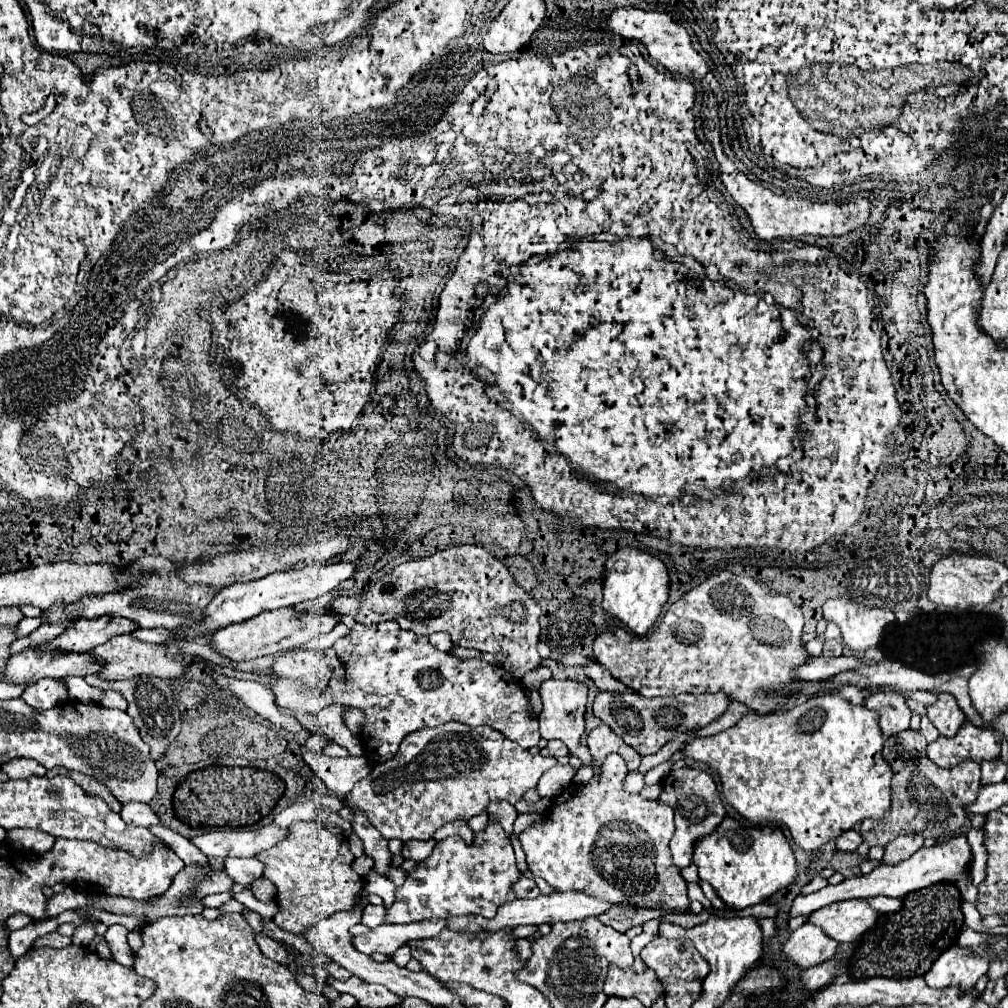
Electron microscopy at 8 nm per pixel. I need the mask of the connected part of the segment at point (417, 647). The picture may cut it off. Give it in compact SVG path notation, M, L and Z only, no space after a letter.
M384 621L384 623L376 623L372 625L350 623L350 631L348 631L348 635L340 637L340 639L338 639L338 641L336 641L328 651L326 651L326 659L328 659L328 667L330 667L330 671L332 671L332 677L330 677L330 685L328 685L326 691L320 693L320 695L318 695L318 691L310 691L310 689L306 689L298 679L278 677L272 669L260 669L258 675L274 679L274 687L272 687L272 691L274 691L274 697L276 697L276 705L282 707L282 709L290 709L290 711L300 711L300 713L318 715L322 709L334 705L334 701L338 701L338 699L344 699L344 701L346 701L346 707L344 707L342 719L344 719L345 714L348 713L350 709L358 709L358 711L364 715L364 725L362 725L362 729L360 729L360 741L364 743L364 753L368 755L368 759L372 759L372 761L376 761L376 763L384 763L386 759L392 759L394 753L398 751L402 739L408 737L410 733L420 731L420 729L424 729L424 727L440 727L440 725L450 723L450 721L458 721L458 723L464 723L464 725L470 725L470 727L476 727L476 725L488 725L488 727L500 731L500 733L502 733L504 737L508 737L510 741L516 741L520 747L526 747L526 749L536 747L538 741L540 741L538 723L528 715L528 699L522 695L522 685L520 685L514 677L510 677L510 673L508 673L504 667L490 665L490 663L486 663L484 659L464 659L464 661L460 661L458 657L454 657L454 655L450 655L450 653L442 653L442 651L438 651L436 647L432 647L430 641L428 641L428 637L416 635L416 633L412 633L412 631L404 631L404 629L400 629L400 625L398 625L396 621Z

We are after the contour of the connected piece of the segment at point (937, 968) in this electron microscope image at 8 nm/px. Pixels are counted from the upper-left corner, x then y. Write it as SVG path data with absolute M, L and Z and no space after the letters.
M952 945L932 963L924 979L930 987L938 989L946 985L962 985L962 989L968 989L988 971L988 963L988 959L976 957L968 947Z

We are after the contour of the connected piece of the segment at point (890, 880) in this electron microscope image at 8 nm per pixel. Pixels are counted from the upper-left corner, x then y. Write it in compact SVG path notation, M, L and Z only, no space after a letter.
M956 835L950 841L942 841L936 843L932 847L924 847L920 851L916 851L910 859L896 863L896 865L880 865L878 869L874 869L874 873L870 875L860 875L860 877L852 877L842 881L840 885L828 885L812 895L798 895L790 907L790 917L796 915L810 915L816 909L822 909L830 903L836 901L846 901L846 899L866 899L866 897L876 897L876 895L886 895L886 897L906 897L912 891L936 885L936 883L954 883L960 889L960 895L974 903L978 889L972 883L972 875L970 875L970 865L974 861L974 853L972 847L968 845L966 835Z

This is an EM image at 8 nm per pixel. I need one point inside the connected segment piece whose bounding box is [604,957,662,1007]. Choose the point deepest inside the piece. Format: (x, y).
(638, 981)

